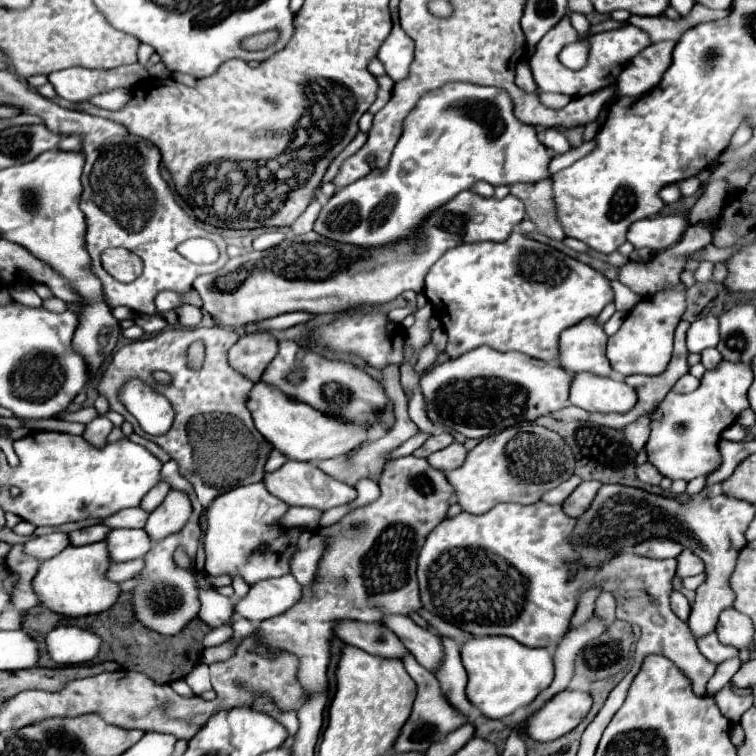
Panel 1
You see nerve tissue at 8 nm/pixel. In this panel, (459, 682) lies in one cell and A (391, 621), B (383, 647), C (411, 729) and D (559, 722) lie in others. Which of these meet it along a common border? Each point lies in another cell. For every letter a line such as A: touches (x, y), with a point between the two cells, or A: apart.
A: touches (442, 653)
B: apart
C: touches (448, 697)
D: apart

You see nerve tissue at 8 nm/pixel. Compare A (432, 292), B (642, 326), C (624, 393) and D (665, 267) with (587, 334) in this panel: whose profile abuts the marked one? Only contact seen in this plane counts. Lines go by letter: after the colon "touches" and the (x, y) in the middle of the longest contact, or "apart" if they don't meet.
A: touches (568, 327)
B: touches (606, 353)
C: touches (591, 372)
D: apart

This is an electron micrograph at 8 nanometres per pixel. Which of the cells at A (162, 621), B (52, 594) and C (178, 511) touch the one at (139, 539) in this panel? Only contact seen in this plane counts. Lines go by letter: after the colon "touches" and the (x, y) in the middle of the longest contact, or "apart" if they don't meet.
A: touches (149, 550)
B: touches (109, 552)
C: touches (149, 535)

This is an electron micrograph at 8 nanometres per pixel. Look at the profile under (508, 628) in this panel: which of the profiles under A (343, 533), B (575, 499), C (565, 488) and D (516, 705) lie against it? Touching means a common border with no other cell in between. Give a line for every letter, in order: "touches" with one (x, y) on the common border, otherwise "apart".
A: touches (417, 561)
B: touches (566, 513)
C: touches (550, 503)
D: touches (513, 639)

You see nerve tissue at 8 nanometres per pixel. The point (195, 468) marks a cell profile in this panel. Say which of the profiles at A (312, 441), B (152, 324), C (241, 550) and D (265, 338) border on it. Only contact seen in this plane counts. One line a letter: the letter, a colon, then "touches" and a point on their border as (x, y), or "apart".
A: touches (253, 420)
B: touches (160, 331)
C: touches (231, 488)
D: touches (234, 367)

